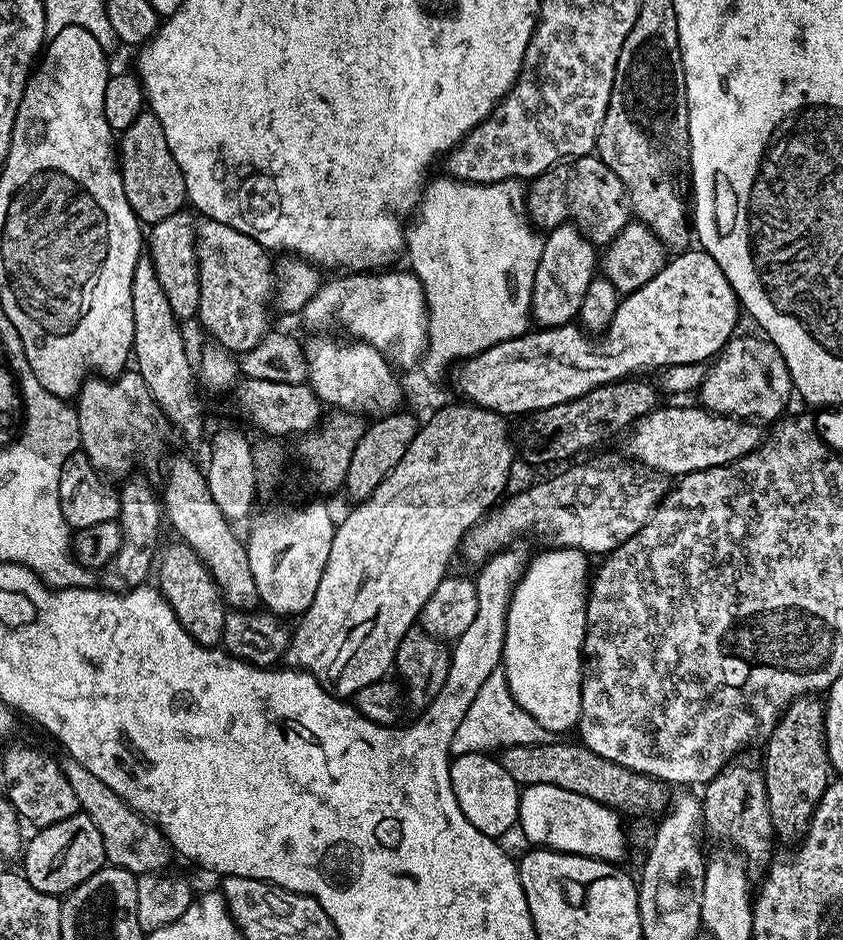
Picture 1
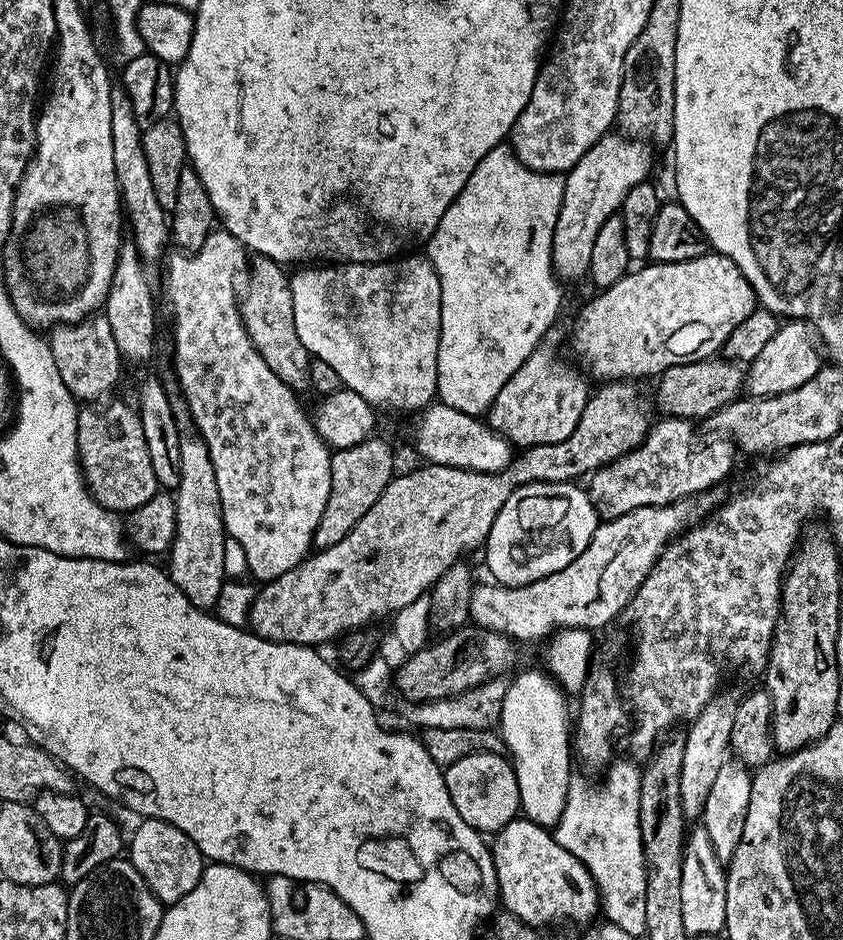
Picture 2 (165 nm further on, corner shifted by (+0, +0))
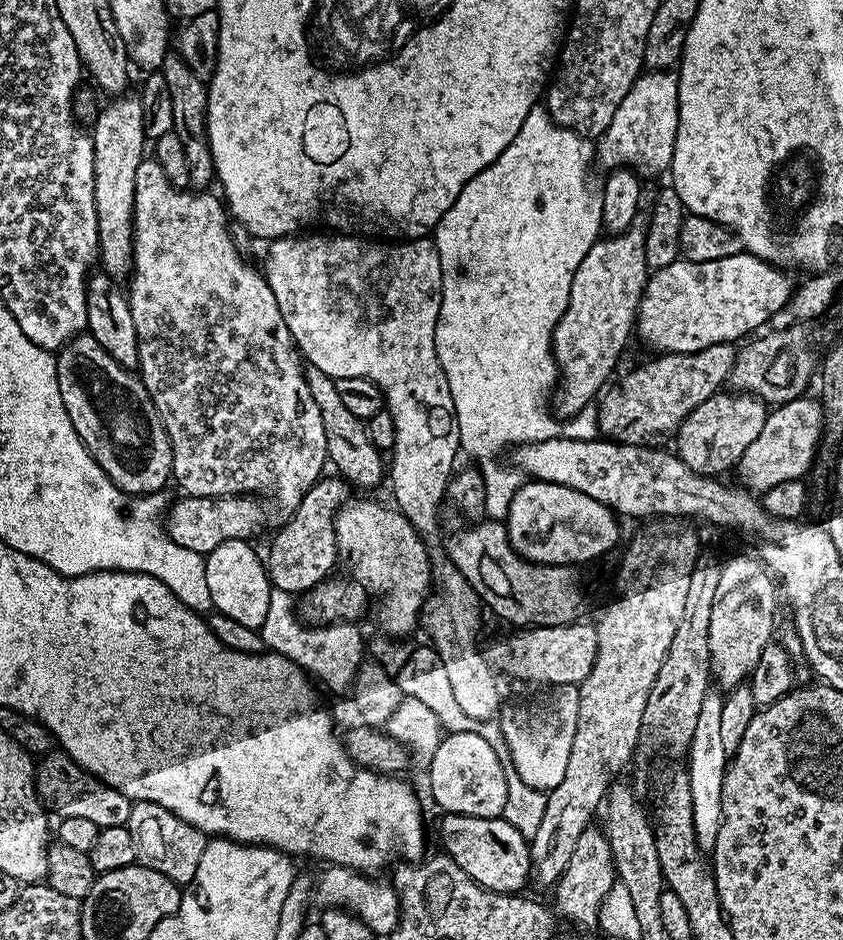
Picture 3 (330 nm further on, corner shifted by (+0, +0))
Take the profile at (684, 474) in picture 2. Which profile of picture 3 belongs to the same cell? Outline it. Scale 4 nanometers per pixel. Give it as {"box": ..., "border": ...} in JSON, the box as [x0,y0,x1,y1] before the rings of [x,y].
{"box":[674,390,768,477],"border":[[[721,390],[706,398],[698,410],[684,419],[674,437],[674,451],[680,461],[698,475],[719,477],[719,472],[726,471],[731,464],[732,467],[739,465],[746,446],[750,446],[750,442],[754,442],[754,438],[758,438],[758,433],[762,431],[768,413],[764,401],[756,396]]]}

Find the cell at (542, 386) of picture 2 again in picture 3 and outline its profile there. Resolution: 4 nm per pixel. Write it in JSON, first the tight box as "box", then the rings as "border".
{"box":[552,210,650,417],"border":[[[642,210],[625,232],[617,236],[605,235],[594,246],[590,246],[586,258],[578,262],[578,270],[574,270],[574,282],[570,282],[570,302],[552,332],[552,357],[558,369],[558,383],[554,389],[554,412],[557,417],[577,416],[597,399],[598,393],[609,383],[608,375],[615,370],[628,339],[633,339],[636,312],[640,308],[640,299],[650,275],[644,233],[647,226],[648,212]]]}

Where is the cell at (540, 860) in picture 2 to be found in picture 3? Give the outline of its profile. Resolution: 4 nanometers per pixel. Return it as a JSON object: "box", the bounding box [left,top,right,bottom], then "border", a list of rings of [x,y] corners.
{"box":[440,814,532,894],"border":[[[451,814],[443,817],[440,824],[440,840],[444,843],[443,851],[448,854],[474,880],[491,892],[506,892],[516,894],[521,891],[524,879],[529,879],[532,872],[532,857],[530,855],[529,841],[522,834],[500,816],[494,818],[474,818],[473,816],[453,816]]]}

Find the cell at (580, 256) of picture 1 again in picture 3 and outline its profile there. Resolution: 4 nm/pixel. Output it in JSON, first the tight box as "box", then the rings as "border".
{"box":[598,70,679,178],"border":[[[648,70],[637,76],[618,110],[614,110],[610,126],[599,137],[598,160],[605,164],[605,169],[627,166],[641,178],[671,169],[674,142],[678,138],[679,85],[679,75],[672,70]]]}

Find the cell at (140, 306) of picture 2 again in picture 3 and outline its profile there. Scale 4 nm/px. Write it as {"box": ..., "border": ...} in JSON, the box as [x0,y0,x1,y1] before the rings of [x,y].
{"box":[90,93,145,280],"border":[[[123,93],[111,99],[96,118],[90,130],[94,150],[94,198],[98,214],[98,262],[103,273],[115,280],[129,277],[133,260],[133,204],[138,166],[145,157],[145,122],[139,95]]]}

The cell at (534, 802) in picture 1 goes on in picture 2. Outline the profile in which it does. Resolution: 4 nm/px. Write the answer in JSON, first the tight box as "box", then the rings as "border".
{"box":[443,671,572,834],"border":[[[545,671],[520,673],[509,681],[498,725],[507,751],[514,758],[516,776],[508,769],[506,759],[494,753],[474,752],[443,769],[450,802],[454,802],[458,814],[471,828],[481,834],[495,834],[517,819],[516,778],[525,819],[555,827],[565,810],[572,777],[572,732],[566,699],[564,690]]]}

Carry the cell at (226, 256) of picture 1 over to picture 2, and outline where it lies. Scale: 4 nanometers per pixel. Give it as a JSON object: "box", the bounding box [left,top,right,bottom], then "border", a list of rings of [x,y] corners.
{"box":[239,255,310,390],"border":[[[253,255],[250,260],[252,281],[248,289],[243,289],[239,297],[240,317],[246,326],[246,334],[250,334],[250,342],[262,354],[266,366],[286,382],[286,386],[293,390],[308,388],[308,365],[310,357],[306,346],[302,346],[302,338],[298,338],[298,330],[294,330],[294,298],[290,294],[288,285],[290,276],[275,260],[265,256]]]}

